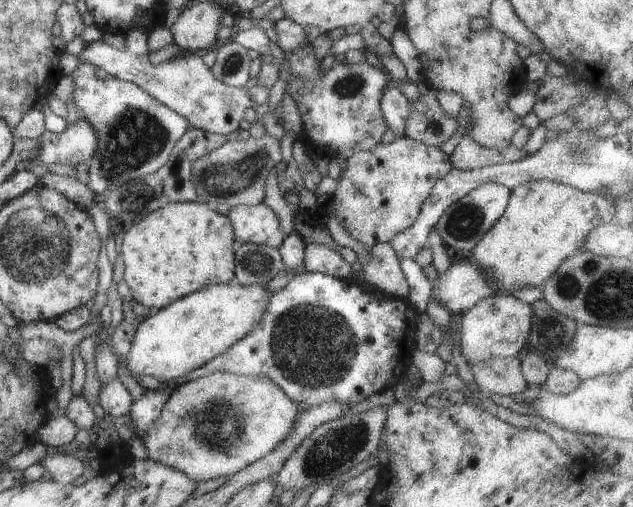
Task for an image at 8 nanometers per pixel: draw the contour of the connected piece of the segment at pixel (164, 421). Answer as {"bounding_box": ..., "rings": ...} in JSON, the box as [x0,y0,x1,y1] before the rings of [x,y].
{"bounding_box":[141,371,300,483],"rings":[[[217,371],[181,386],[173,384],[162,413],[141,441],[148,451],[148,459],[184,472],[199,483],[220,476],[233,476],[272,452],[288,434],[292,434],[298,414],[300,408],[276,382],[272,382],[272,378],[262,374],[240,375]]]}

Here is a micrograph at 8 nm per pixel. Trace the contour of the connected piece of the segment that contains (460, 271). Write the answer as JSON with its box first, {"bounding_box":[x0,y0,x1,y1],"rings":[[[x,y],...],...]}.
{"bounding_box":[430,261,498,314],"rings":[[[470,261],[452,264],[431,284],[430,299],[439,302],[450,314],[465,313],[498,291]]]}

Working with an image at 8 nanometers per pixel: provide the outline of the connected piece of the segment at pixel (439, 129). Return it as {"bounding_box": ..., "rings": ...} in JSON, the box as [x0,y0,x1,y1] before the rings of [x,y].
{"bounding_box":[405,81,459,147],"rings":[[[423,81],[417,85],[421,95],[416,102],[412,103],[412,112],[406,120],[405,136],[426,145],[440,147],[458,132],[459,123],[456,118],[452,118],[443,110],[441,99],[436,96],[429,84]]]}

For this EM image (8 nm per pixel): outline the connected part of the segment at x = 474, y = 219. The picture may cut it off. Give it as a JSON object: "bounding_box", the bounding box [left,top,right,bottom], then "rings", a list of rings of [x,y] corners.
{"bounding_box":[436,182,511,255],"rings":[[[486,182],[470,190],[464,198],[454,202],[444,210],[436,224],[436,232],[446,248],[470,255],[476,244],[486,236],[486,232],[502,217],[509,204],[511,190],[502,184]]]}

